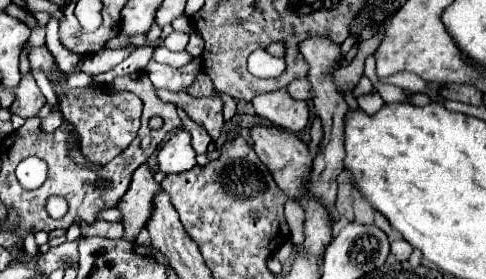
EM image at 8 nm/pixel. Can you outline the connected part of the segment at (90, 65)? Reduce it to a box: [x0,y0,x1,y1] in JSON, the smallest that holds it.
[80,45,138,76]

